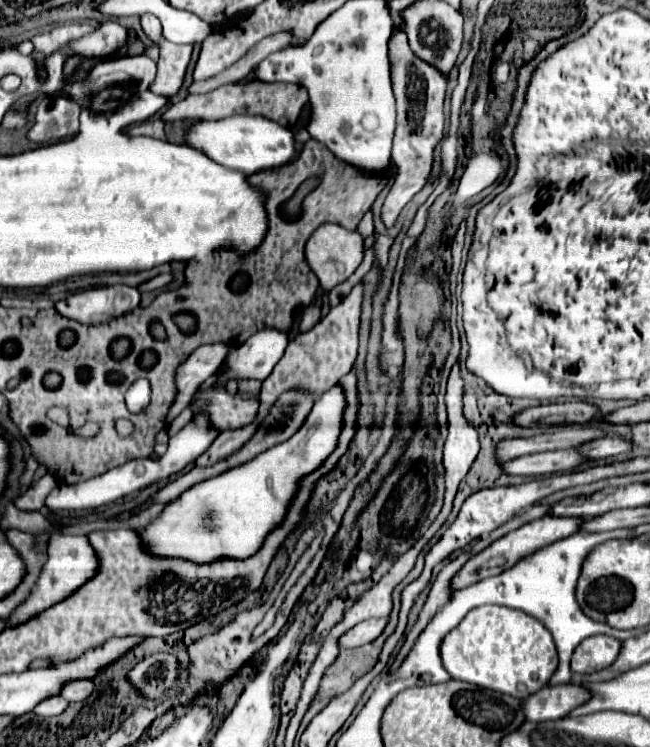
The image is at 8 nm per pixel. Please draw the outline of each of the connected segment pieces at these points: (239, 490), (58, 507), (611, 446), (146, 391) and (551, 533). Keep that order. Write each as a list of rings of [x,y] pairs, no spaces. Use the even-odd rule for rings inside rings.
[[[335,385],[317,401],[317,405],[313,405],[305,425],[301,425],[301,429],[297,429],[289,441],[259,453],[245,465],[191,487],[169,507],[165,507],[153,523],[141,527],[139,533],[145,547],[155,555],[181,557],[195,563],[211,563],[221,557],[245,559],[257,553],[267,533],[283,521],[287,505],[297,491],[297,481],[315,471],[335,449],[343,421],[343,407],[343,389]],[[165,535],[167,541],[163,539],[163,543],[167,545],[163,545],[165,549],[161,551],[161,537]]]
[[[197,413],[193,415],[193,419],[180,430],[176,437],[169,438],[167,452],[159,459],[131,459],[125,465],[119,465],[115,469],[109,469],[107,473],[75,483],[75,485],[57,485],[45,499],[45,507],[49,507],[51,511],[79,511],[79,509],[97,509],[101,505],[109,505],[117,499],[121,499],[123,495],[129,495],[133,491],[141,491],[161,479],[169,479],[173,475],[177,475],[179,471],[183,471],[187,465],[191,465],[201,453],[205,453],[205,449],[209,449],[211,441],[217,439],[217,429],[213,429],[213,425],[209,425],[209,417],[205,417],[205,413]]]
[[[599,437],[595,441],[587,441],[577,447],[577,451],[589,459],[605,459],[629,449],[633,449],[633,445],[623,437]]]
[[[139,379],[135,381],[127,395],[125,395],[125,403],[127,403],[127,409],[131,413],[140,413],[142,412],[151,401],[151,385],[147,379]]]
[[[541,517],[537,521],[531,521],[507,535],[503,535],[501,539],[493,541],[489,547],[485,547],[483,551],[479,551],[477,555],[469,557],[469,561],[453,575],[453,579],[449,581],[451,589],[463,589],[463,587],[469,587],[473,585],[475,581],[481,581],[481,579],[487,579],[491,575],[499,575],[503,573],[505,569],[513,567],[521,557],[525,557],[527,553],[533,553],[537,549],[541,549],[543,545],[551,545],[553,541],[559,541],[563,537],[569,537],[573,533],[577,533],[581,525],[581,519],[573,519],[573,517]]]

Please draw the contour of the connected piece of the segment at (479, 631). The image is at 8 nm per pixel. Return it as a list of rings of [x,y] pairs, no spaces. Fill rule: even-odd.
[[[483,605],[471,609],[453,633],[443,637],[441,663],[457,681],[525,699],[547,685],[559,659],[551,633],[535,617],[501,605]]]

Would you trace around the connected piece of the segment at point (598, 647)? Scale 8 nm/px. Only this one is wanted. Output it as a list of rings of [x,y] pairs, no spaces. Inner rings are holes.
[[[595,635],[581,641],[581,645],[573,651],[571,671],[575,673],[595,673],[607,669],[619,655],[621,643],[607,635]]]

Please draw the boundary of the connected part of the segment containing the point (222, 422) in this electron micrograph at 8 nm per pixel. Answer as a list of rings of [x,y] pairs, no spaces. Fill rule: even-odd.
[[[209,387],[199,393],[193,411],[209,411],[211,423],[219,429],[239,429],[255,421],[259,411],[259,401],[253,401],[249,395],[229,395],[227,389]]]

